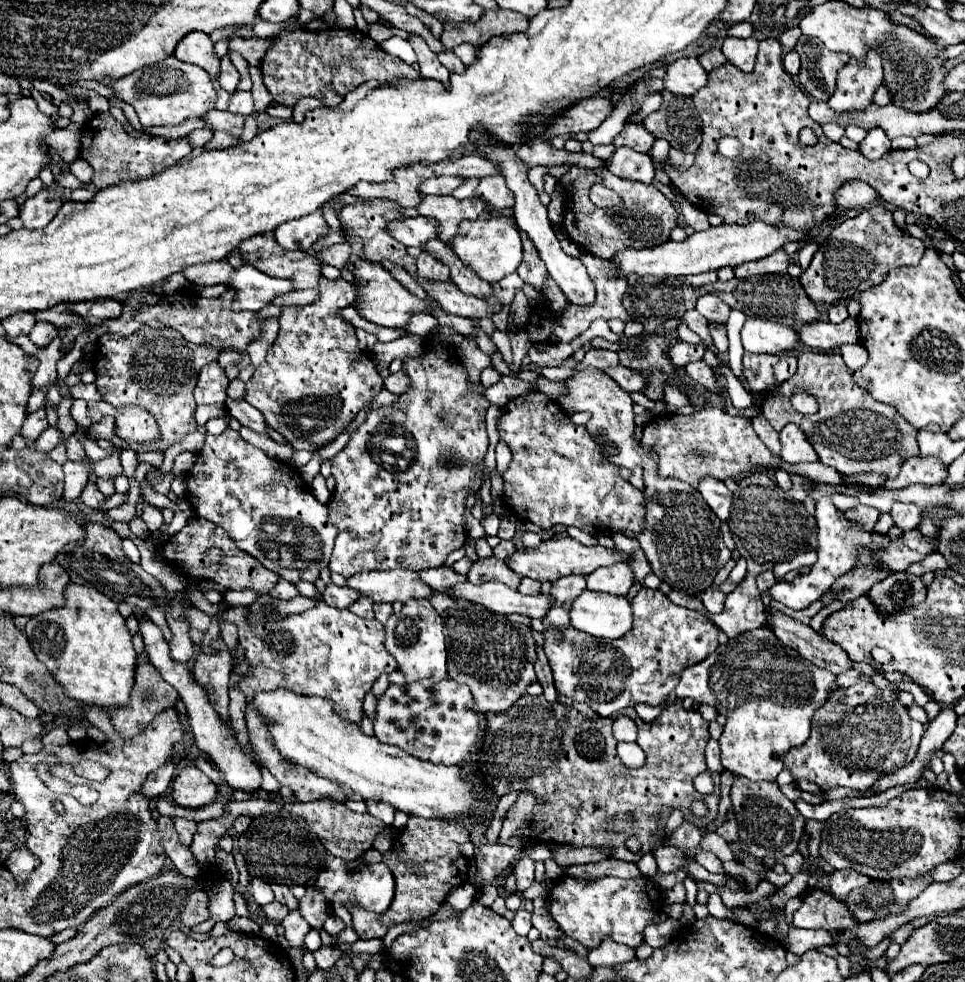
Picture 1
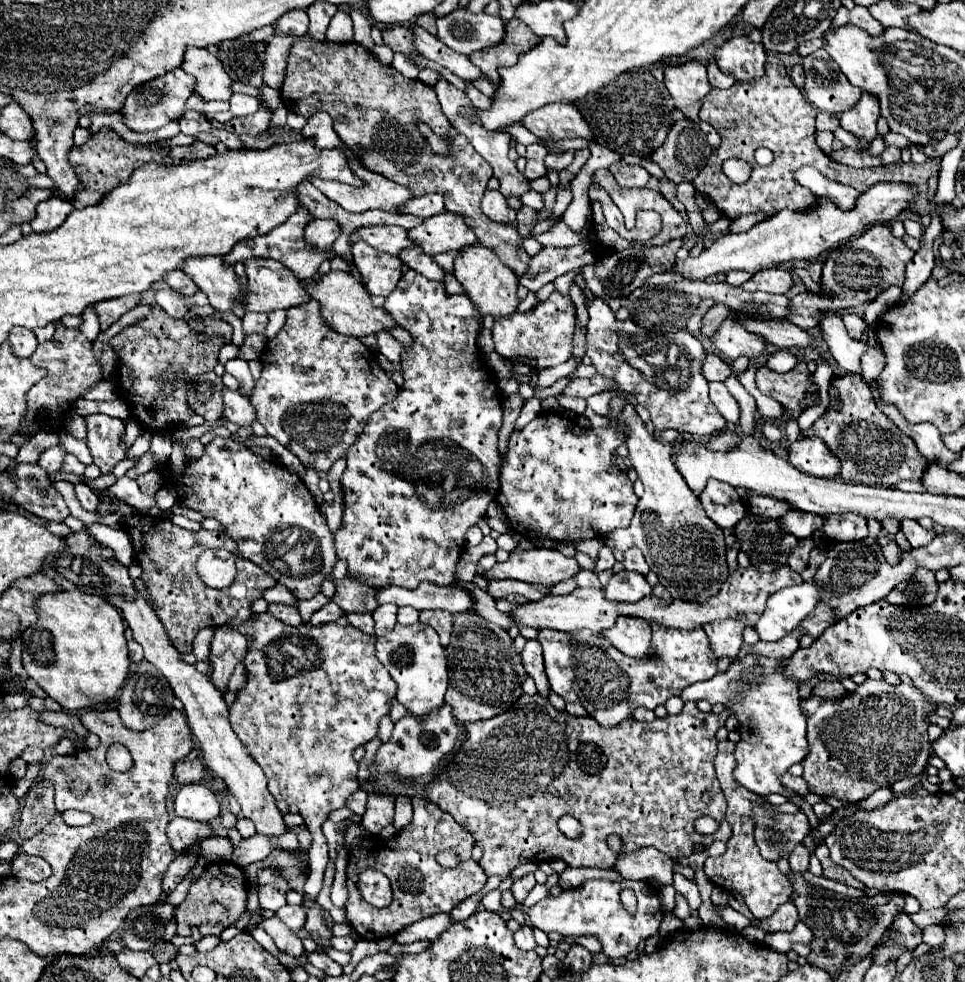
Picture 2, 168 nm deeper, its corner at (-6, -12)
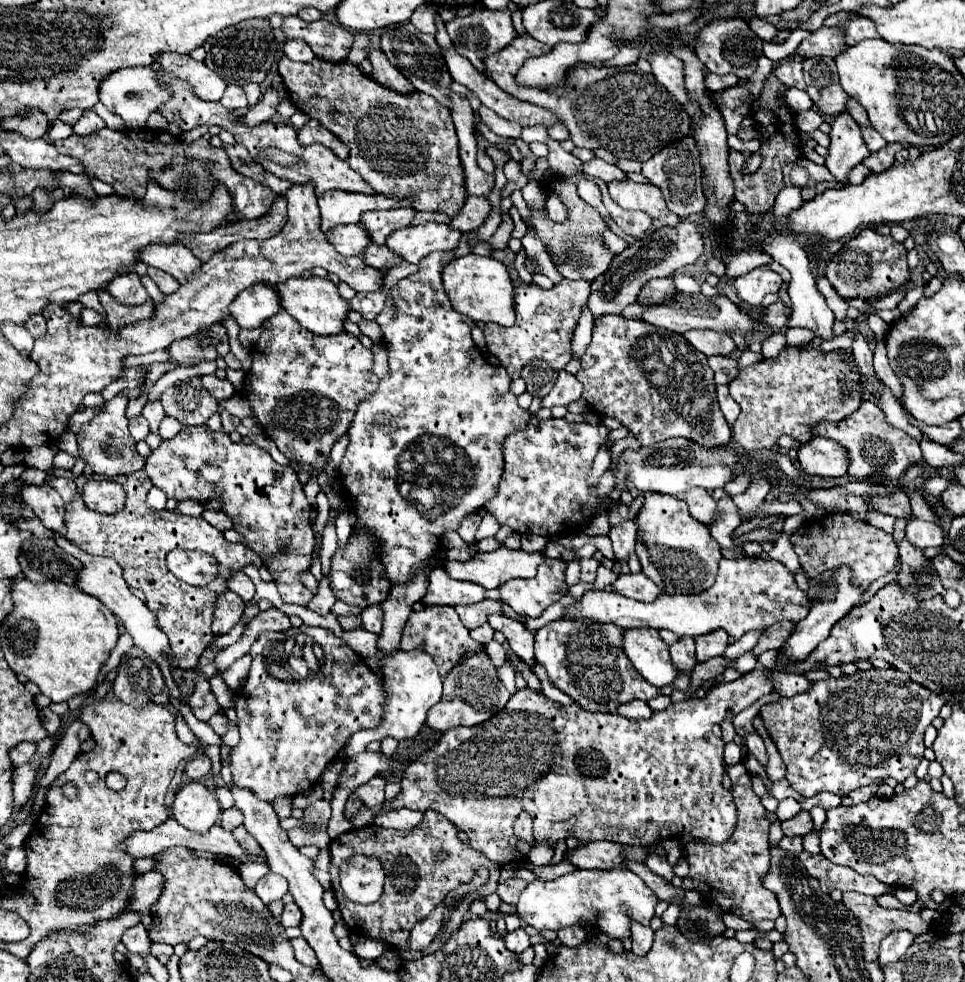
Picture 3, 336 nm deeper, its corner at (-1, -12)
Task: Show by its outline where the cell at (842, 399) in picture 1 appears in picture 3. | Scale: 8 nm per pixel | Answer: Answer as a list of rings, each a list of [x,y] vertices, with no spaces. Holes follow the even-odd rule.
[[[862,399],[858,411],[854,411],[848,419],[842,419],[838,423],[818,423],[810,431],[812,435],[822,435],[840,443],[848,451],[848,477],[852,479],[882,479],[896,483],[906,475],[912,465],[918,465],[922,461],[918,441],[904,435],[904,431],[890,427],[882,411],[866,399]]]

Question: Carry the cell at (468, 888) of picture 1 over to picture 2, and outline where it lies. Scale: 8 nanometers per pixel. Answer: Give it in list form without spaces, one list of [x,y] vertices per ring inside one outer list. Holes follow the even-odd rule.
[[[439,913],[439,915],[431,915],[427,919],[421,919],[413,925],[409,925],[407,929],[399,931],[395,935],[397,943],[413,943],[413,941],[435,941],[443,929],[447,929],[453,921],[449,919],[449,915]]]

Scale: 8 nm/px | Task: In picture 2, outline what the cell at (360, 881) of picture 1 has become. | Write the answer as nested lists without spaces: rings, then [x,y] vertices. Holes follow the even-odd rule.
[[[363,869],[359,873],[359,893],[375,907],[387,907],[393,899],[389,879],[377,869]]]

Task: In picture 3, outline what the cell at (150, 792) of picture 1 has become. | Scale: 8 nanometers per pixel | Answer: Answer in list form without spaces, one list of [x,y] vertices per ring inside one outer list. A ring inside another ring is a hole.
[[[198,753],[194,759],[190,759],[188,763],[186,763],[186,767],[184,767],[184,775],[186,775],[186,779],[202,779],[204,775],[208,775],[210,773],[210,759],[204,755],[204,753]]]

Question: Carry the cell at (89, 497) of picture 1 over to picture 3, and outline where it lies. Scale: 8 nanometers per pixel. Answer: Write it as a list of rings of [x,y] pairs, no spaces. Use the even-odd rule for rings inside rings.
[[[56,477],[54,481],[50,481],[50,485],[62,495],[62,499],[66,501],[66,503],[70,503],[74,497],[76,497],[76,483],[74,481],[70,481],[70,479],[62,479],[62,477]]]

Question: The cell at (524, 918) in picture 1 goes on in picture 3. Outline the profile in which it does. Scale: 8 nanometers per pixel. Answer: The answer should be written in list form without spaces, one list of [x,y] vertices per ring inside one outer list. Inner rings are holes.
[[[522,927],[516,929],[516,931],[506,933],[504,941],[506,941],[506,947],[508,947],[510,951],[514,951],[514,953],[522,953],[524,949],[530,947],[530,937],[528,937],[528,933],[526,933]]]

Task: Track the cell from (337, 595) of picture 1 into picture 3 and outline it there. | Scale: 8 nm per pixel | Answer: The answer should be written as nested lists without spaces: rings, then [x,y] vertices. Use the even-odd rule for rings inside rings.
[[[358,531],[350,535],[350,541],[346,547],[334,553],[330,587],[338,601],[344,601],[352,607],[368,607],[368,605],[382,603],[390,593],[390,581],[386,579],[382,561],[378,557],[378,547],[374,543],[376,541],[370,535],[366,535],[364,531]]]

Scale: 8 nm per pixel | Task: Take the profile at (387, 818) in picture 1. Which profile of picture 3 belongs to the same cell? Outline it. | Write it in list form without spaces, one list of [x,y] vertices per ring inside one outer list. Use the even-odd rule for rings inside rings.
[[[374,777],[370,779],[370,783],[364,783],[362,787],[354,789],[354,793],[364,807],[378,813],[384,807],[384,785],[386,785],[384,777]]]

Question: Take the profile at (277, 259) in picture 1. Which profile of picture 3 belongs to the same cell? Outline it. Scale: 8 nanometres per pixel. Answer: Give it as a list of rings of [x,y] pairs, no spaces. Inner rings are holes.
[[[256,283],[244,289],[230,305],[230,315],[238,321],[240,327],[252,329],[260,327],[266,319],[276,315],[282,309],[278,305],[278,289],[266,283]]]

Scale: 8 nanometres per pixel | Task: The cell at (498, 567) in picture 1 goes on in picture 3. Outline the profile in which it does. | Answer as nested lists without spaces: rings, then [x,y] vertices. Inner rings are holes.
[[[546,559],[534,579],[512,579],[498,587],[500,599],[508,603],[518,615],[538,617],[546,607],[566,595],[564,581],[566,563],[560,559]]]

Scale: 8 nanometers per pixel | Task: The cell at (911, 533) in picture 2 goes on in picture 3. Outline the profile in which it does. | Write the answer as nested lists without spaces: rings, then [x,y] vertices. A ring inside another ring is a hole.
[[[910,519],[906,525],[906,539],[920,549],[926,547],[942,547],[944,545],[944,531],[938,523],[922,521],[922,519]]]

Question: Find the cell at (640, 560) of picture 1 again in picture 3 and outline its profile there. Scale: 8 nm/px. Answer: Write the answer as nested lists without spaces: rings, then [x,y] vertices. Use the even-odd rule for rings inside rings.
[[[626,521],[618,527],[610,527],[610,541],[614,545],[614,553],[618,561],[628,561],[628,557],[636,551],[636,525],[634,521]]]

